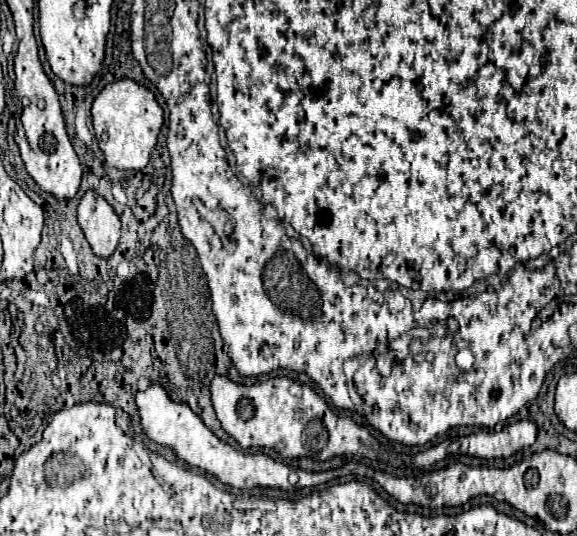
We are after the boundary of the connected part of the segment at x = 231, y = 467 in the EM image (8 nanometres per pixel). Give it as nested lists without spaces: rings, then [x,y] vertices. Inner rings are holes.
[[[151,384],[151,386],[147,386],[145,392],[137,392],[137,406],[139,406],[139,414],[141,414],[141,428],[145,430],[145,434],[151,440],[155,440],[157,444],[173,448],[175,454],[181,460],[185,460],[189,466],[195,466],[195,468],[215,476],[223,484],[241,488],[241,490],[245,490],[245,488],[251,490],[251,488],[261,488],[261,486],[275,488],[275,490],[287,490],[287,492],[293,490],[293,486],[287,480],[289,472],[291,472],[289,466],[279,464],[265,454],[251,456],[251,454],[237,452],[223,440],[219,440],[187,404],[173,402],[159,384]]]

